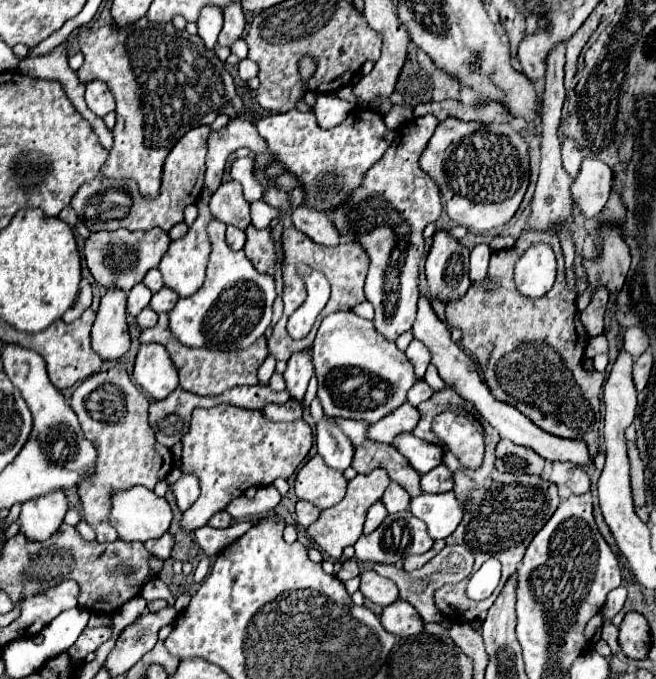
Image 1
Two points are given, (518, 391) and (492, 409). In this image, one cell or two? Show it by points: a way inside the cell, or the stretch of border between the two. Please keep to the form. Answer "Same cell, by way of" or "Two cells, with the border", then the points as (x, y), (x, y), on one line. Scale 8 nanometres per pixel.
Two cells, with the border (484, 381), (487, 383), (491, 394), (497, 400), (515, 406), (520, 413), (527, 416), (541, 430), (553, 436), (559, 436), (559, 438), (581, 441)

